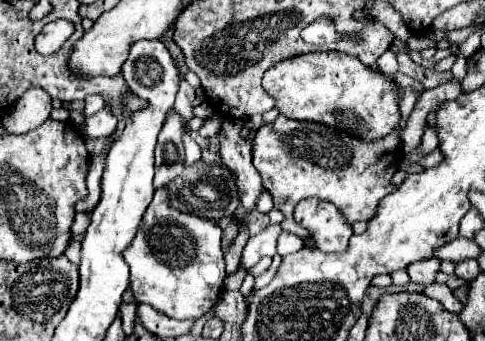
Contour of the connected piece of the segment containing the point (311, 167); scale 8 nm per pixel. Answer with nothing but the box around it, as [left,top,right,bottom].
[252,87,418,239]

